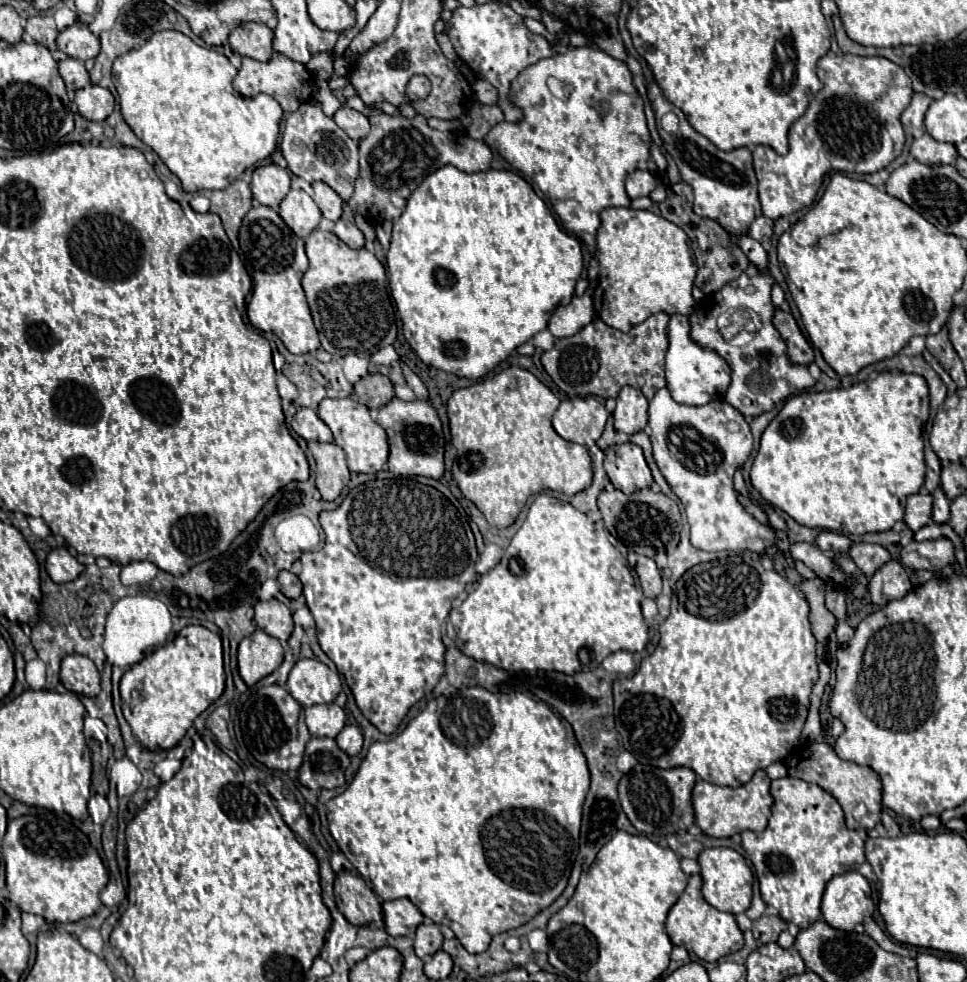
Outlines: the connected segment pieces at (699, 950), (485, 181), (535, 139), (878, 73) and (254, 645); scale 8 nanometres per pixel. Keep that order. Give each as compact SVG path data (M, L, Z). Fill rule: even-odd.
M691 875L689 885L679 897L679 901L671 907L665 923L667 935L673 945L685 947L693 957L703 959L707 963L715 963L721 957L737 953L743 947L743 933L737 927L737 921L731 913L723 913L709 905L701 895L701 875Z
M445 165L431 173L409 197L407 207L399 219L399 223L393 225L393 237L391 247L387 251L387 269L389 269L389 289L397 303L401 321L403 321L403 335L411 349L419 355L419 359L435 369L443 369L447 373L455 373L459 377L467 379L479 379L485 377L491 369L495 369L501 361L505 361L511 351L515 351L519 345L529 341L535 333L543 331L549 323L549 315L559 307L573 299L575 295L575 283L581 277L583 271L583 251L581 243L561 231L555 217L547 209L545 201L531 189L531 185L519 177L513 171L479 171L479 173L463 173L453 165Z
M575 47L565 53L541 59L539 63L527 67L517 79L513 79L511 103L523 111L523 119L517 123L497 123L489 129L485 143L493 147L509 165L519 169L523 175L531 175L543 195L547 195L547 199L551 201L563 227L575 237L581 237L593 253L595 233L601 223L599 213L605 207L629 207L629 197L625 193L627 173L635 169L657 171L655 161L647 155L649 151L645 151L651 149L651 135L643 113L643 99L633 87L627 65L623 61L613 59L605 51L591 47ZM547 77L557 77L573 85L567 103L547 91Z
M825 55L817 63L817 77L823 81L823 89L811 99L805 115L791 125L789 153L777 155L763 145L753 149L761 209L769 219L809 207L825 173L875 173L903 151L905 133L899 117L909 105L913 89L901 67L885 57ZM885 81L899 81L899 85L885 86Z
M255 629L239 643L239 673L247 685L273 673L283 661L283 647L277 639Z

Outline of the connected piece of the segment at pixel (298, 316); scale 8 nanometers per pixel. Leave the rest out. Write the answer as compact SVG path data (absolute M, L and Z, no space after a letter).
M255 205L243 219L239 245L245 261L249 261L251 269L255 271L253 297L247 305L247 317L251 325L259 331L275 333L293 355L317 351L319 335L313 325L305 293L301 289L301 277L309 267L303 239L299 239L271 207Z

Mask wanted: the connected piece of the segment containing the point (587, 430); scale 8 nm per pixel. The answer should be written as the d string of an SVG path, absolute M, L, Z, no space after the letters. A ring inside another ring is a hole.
M575 397L561 400L553 415L553 429L567 441L591 445L603 433L609 411L597 397Z

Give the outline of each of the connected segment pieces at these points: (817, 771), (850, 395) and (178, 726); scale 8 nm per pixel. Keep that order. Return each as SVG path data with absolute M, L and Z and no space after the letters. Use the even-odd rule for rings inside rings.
M813 743L809 753L797 757L797 763L789 767L789 777L797 777L819 785L823 791L833 795L845 813L845 823L849 829L873 829L881 819L881 779L865 765L843 761L827 743Z
M880 372L877 379L867 383L857 383L847 389L831 389L831 391L809 391L807 397L803 393L793 395L783 409L775 415L775 419L767 425L767 429L761 435L761 447L751 467L751 485L761 493L761 497L771 503L773 507L785 511L789 517L793 517L799 525L813 527L813 529L829 529L843 535L863 535L863 533L875 533L875 531L887 531L897 521L903 519L903 499L907 495L917 493L925 479L925 459L923 459L923 425L929 417L929 389L921 375L909 375L903 372Z
M200 625L184 627L175 641L155 649L143 661L127 669L119 685L123 715L133 729L133 735L151 751L175 747L193 721L221 697L223 689L225 671L221 637Z

